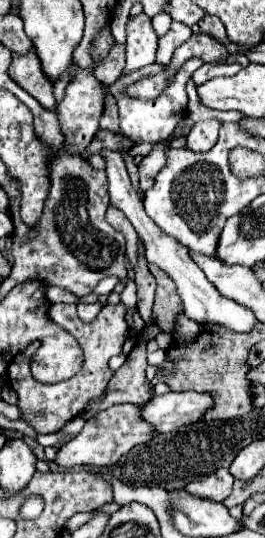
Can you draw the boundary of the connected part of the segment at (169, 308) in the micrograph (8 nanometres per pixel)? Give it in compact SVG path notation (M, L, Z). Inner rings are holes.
M150 265L150 273L156 277L156 301L154 301L154 323L164 333L174 333L176 329L176 317L182 313L182 303L176 293L174 281L156 265Z

